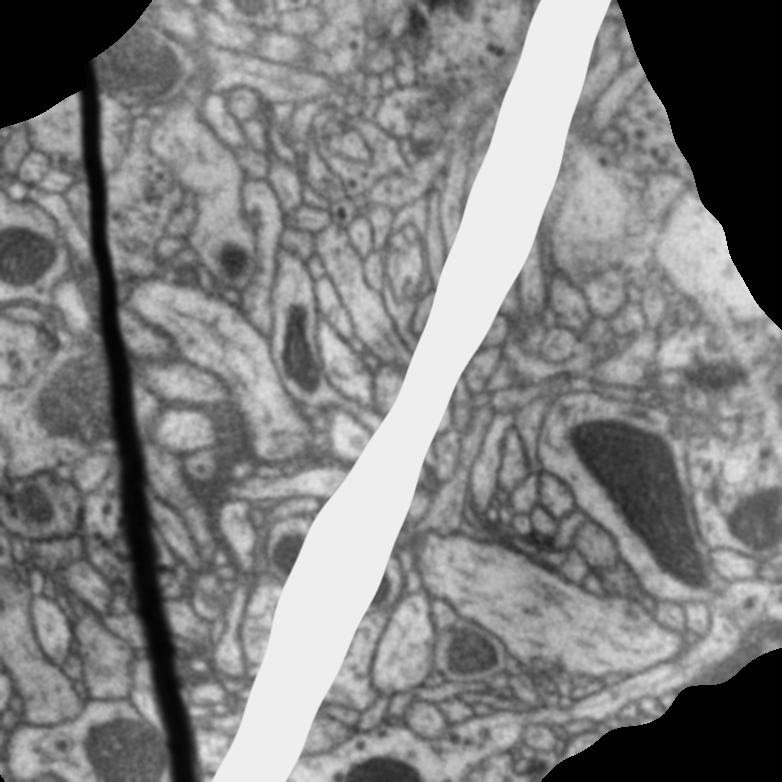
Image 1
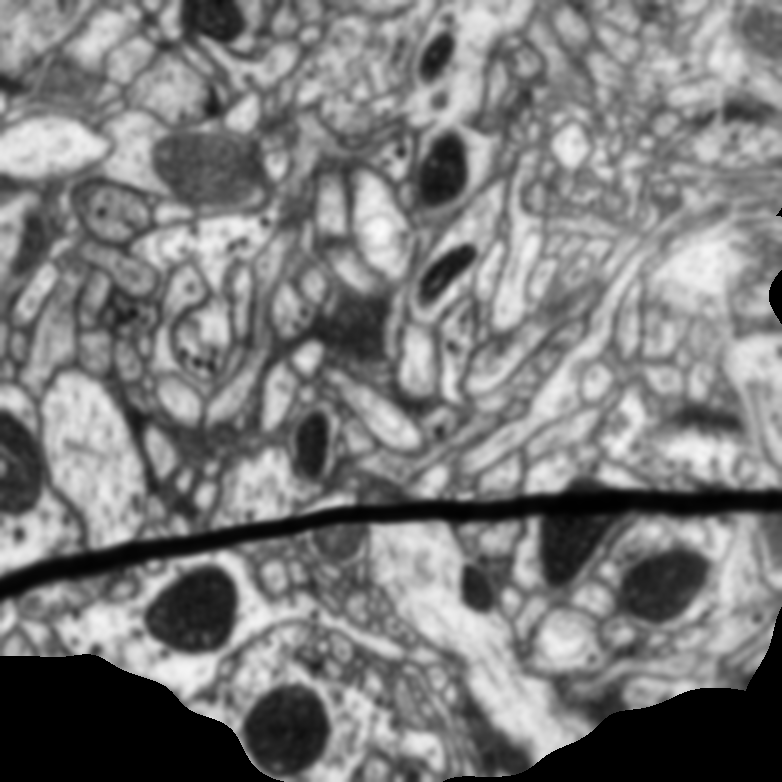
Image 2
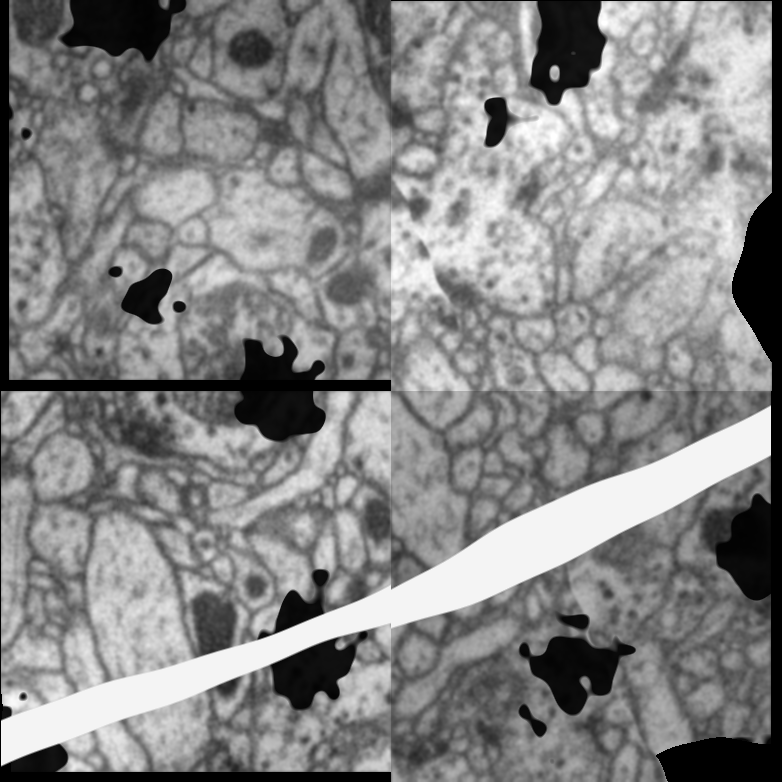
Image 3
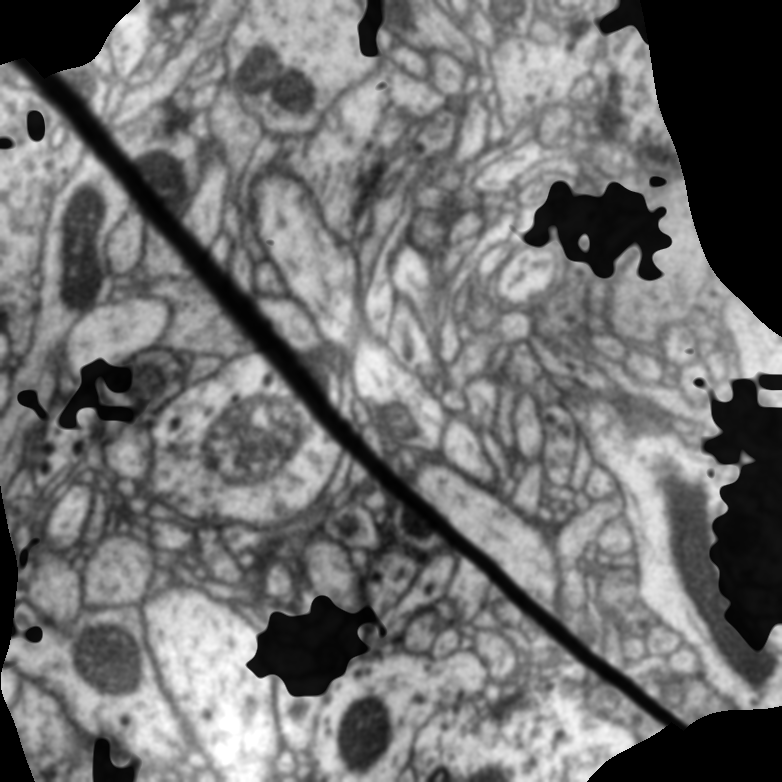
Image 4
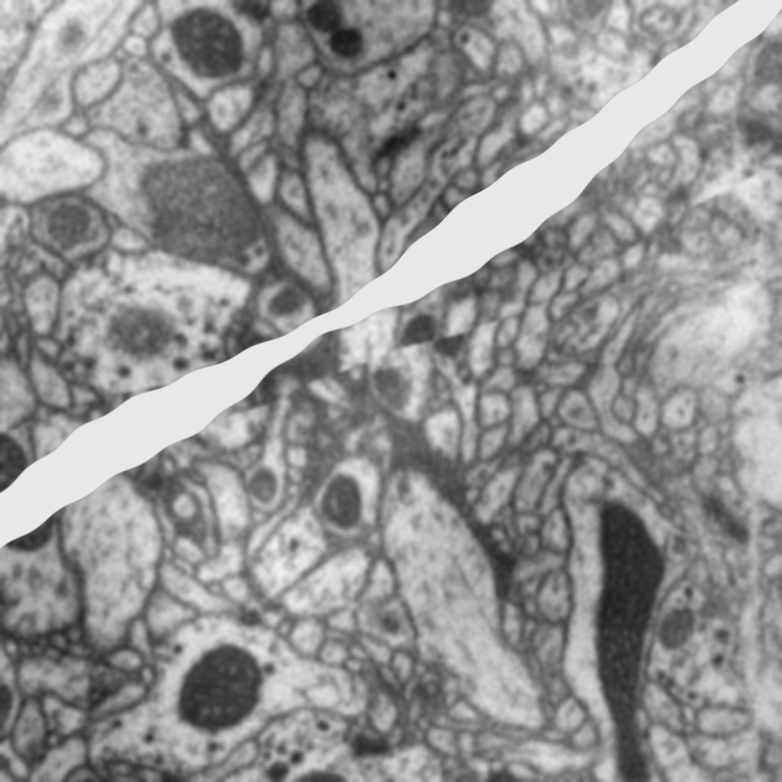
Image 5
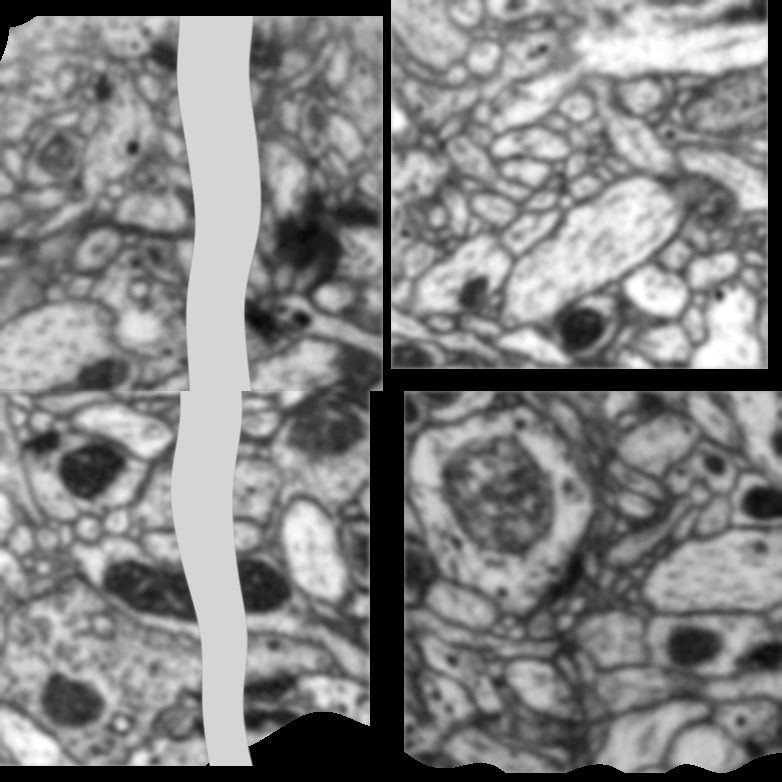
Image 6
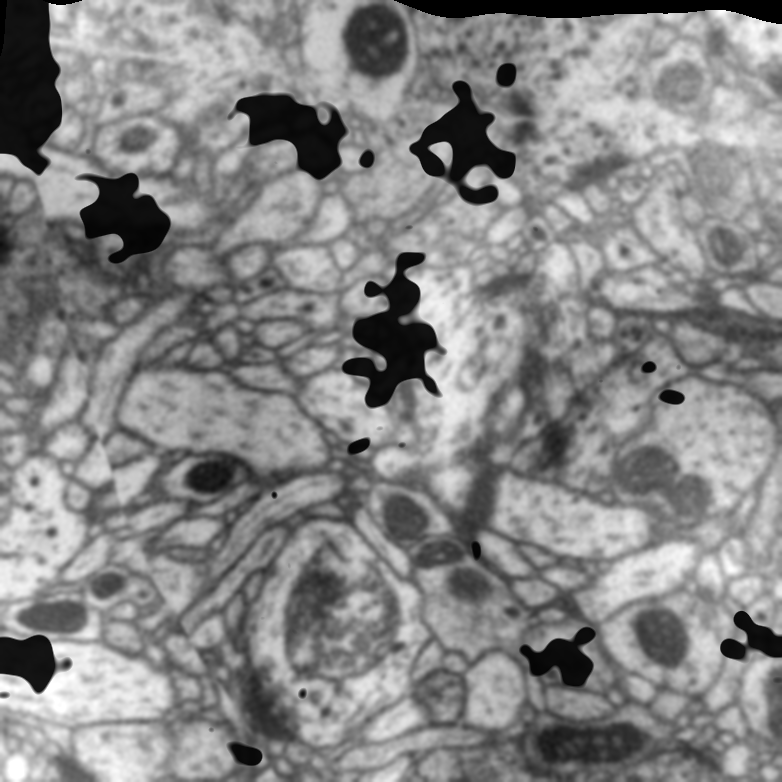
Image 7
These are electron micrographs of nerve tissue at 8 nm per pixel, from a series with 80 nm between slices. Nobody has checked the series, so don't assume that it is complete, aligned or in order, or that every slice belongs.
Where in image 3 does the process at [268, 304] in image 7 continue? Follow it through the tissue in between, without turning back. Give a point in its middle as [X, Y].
[515, 373]

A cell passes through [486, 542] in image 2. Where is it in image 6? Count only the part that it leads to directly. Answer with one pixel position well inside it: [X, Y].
[640, 94]

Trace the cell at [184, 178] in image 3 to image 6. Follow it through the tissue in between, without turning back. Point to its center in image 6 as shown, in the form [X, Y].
[313, 556]

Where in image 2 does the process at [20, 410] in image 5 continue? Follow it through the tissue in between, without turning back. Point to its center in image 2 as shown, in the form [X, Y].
[55, 339]

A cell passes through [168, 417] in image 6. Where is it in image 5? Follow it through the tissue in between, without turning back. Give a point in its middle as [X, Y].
[261, 183]

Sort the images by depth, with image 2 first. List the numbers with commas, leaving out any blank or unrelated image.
2, 1, 5, 4, 6, 7, 3

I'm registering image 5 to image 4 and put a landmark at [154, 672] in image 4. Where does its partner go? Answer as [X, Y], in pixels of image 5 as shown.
[59, 537]

